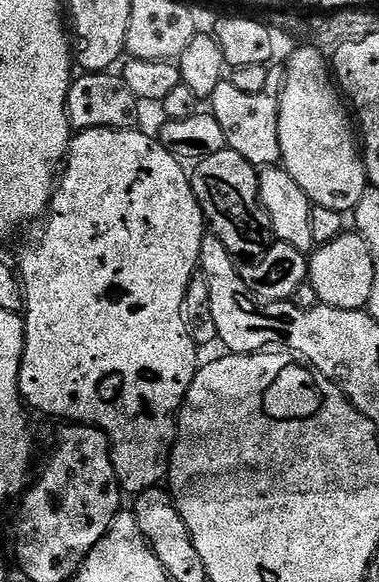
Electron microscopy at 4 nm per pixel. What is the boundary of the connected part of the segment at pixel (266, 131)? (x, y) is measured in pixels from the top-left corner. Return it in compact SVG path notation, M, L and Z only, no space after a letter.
M276 65L270 66L268 84L264 84L264 88L260 92L255 94L240 92L240 88L236 88L236 84L223 80L208 100L209 113L213 114L216 124L220 124L227 147L240 152L240 156L244 156L244 160L248 160L248 164L252 164L255 168L277 166L282 160L278 125L280 124L284 70L281 65Z

